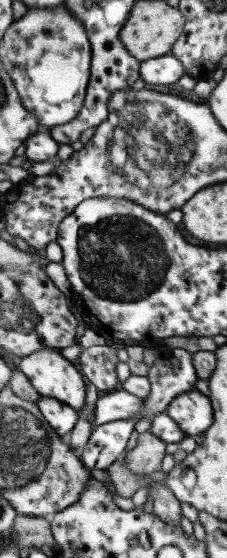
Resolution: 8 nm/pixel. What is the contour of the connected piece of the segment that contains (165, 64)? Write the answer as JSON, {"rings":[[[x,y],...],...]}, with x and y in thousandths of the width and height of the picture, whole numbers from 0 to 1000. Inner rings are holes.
{"rings":[[[727,95],[612,115],[608,129],[634,151],[762,151],[815,131],[775,104]]]}

